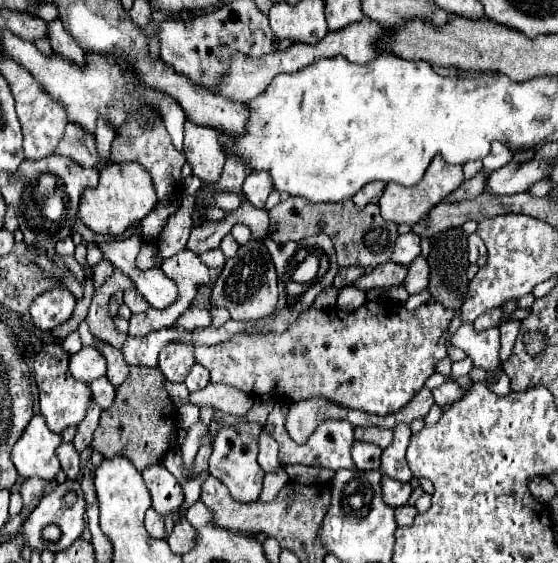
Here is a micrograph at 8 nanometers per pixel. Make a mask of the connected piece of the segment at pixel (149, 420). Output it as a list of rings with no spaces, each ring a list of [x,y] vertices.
[[[130,366],[126,382],[116,388],[116,400],[110,408],[102,410],[98,428],[94,430],[92,450],[98,450],[104,458],[122,454],[142,472],[156,460],[162,460],[168,452],[170,434],[176,430],[178,412],[162,386],[160,370],[146,366]]]

